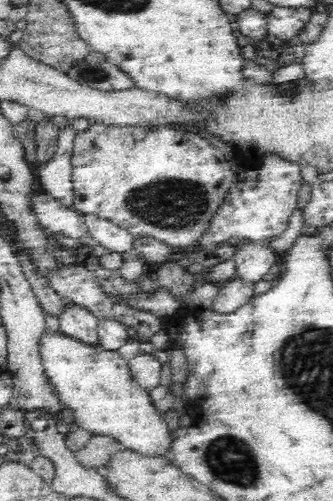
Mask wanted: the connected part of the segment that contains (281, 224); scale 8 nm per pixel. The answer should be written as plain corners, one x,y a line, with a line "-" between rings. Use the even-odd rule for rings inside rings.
266,155
258,169
258,183
250,187
247,182
240,181
234,184
227,201
213,220
211,229
200,239
199,251
216,256
216,250
224,243
236,245
237,241
252,238
258,242
274,239
284,233
288,227
289,218
298,207
299,191
302,187
300,168
295,163
288,163

